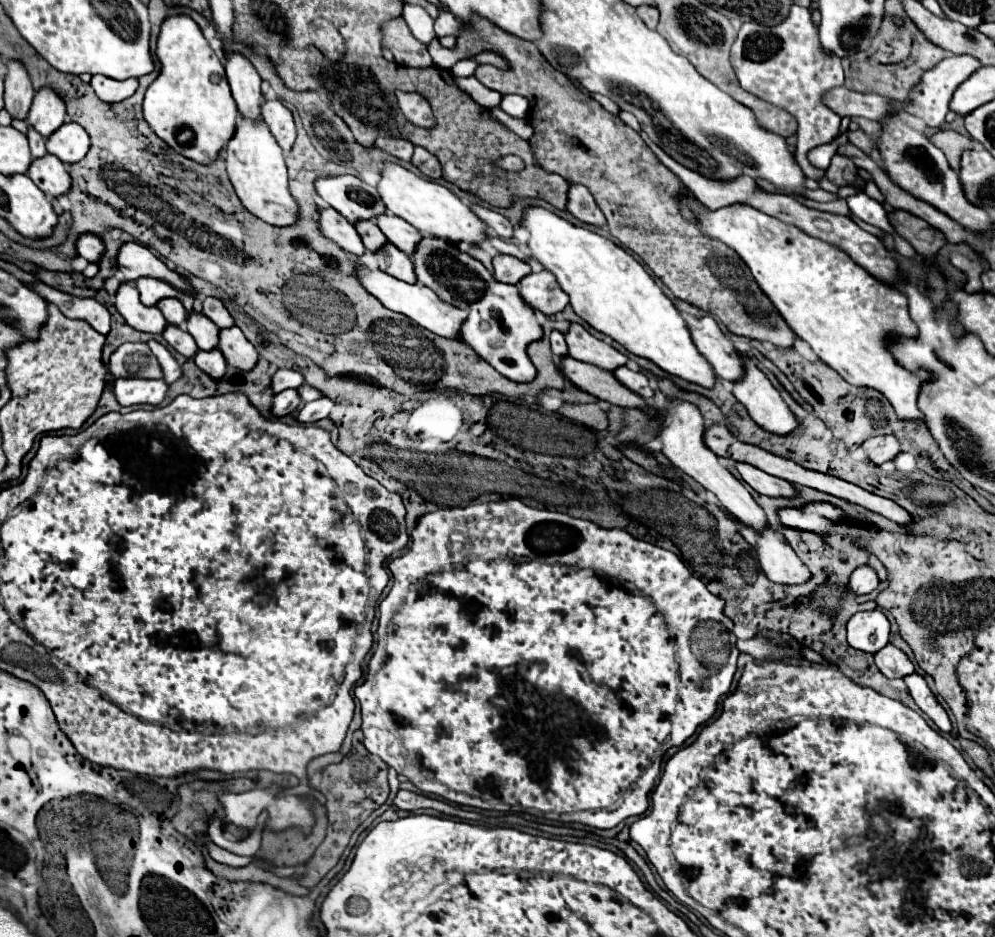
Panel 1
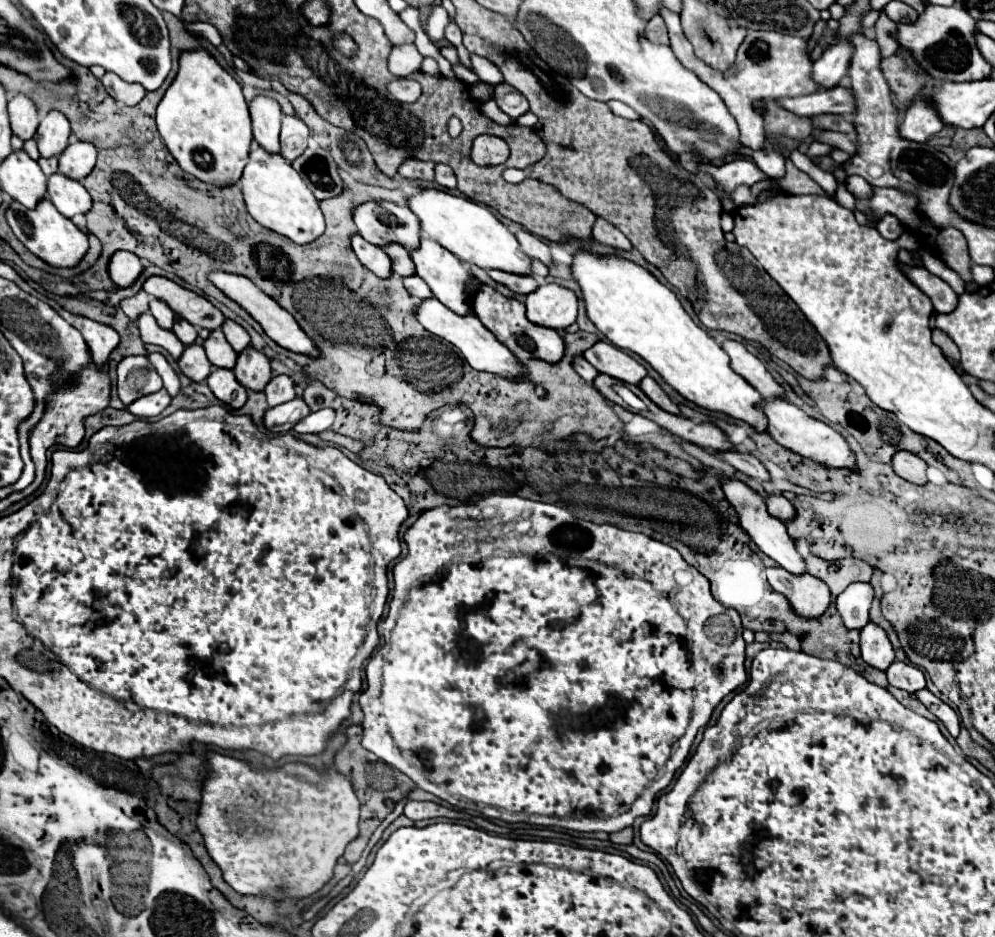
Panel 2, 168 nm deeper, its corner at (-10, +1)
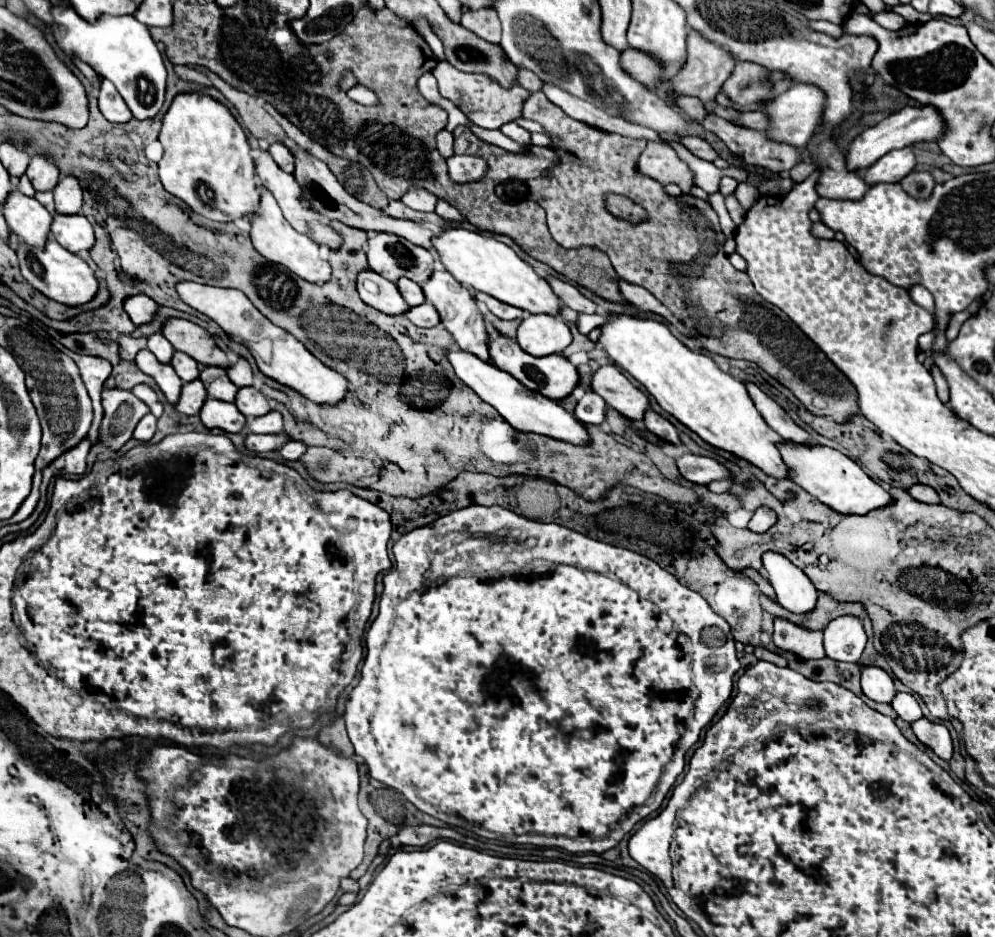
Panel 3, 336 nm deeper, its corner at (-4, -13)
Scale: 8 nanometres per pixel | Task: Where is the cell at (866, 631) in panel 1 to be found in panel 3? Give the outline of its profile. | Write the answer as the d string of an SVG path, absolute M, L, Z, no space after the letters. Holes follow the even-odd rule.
M861 665L861 687L869 699L879 703L891 703L895 695L893 679L875 665Z

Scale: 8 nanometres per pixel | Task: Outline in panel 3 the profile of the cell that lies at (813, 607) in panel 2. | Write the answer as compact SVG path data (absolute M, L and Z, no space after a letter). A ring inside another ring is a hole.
M775 617L773 641L779 649L791 651L801 659L821 659L825 657L823 649L823 631L807 629L789 619Z

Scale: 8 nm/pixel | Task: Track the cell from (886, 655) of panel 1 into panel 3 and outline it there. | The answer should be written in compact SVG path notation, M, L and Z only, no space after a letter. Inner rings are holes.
M897 691L893 701L891 701L893 709L897 711L897 715L909 723L913 723L913 719L919 719L923 713L921 713L921 707L917 703L917 699L911 695L911 693L903 693L903 691Z

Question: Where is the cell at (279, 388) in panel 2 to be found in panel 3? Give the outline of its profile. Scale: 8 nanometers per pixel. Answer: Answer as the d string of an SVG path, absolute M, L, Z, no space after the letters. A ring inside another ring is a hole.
M269 411L261 417L257 417L255 421L247 423L247 429L251 433L275 433L283 429L283 417L279 411Z

